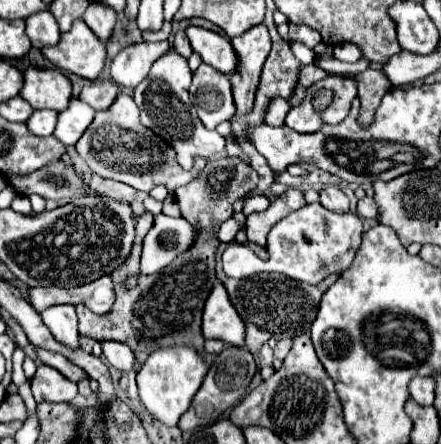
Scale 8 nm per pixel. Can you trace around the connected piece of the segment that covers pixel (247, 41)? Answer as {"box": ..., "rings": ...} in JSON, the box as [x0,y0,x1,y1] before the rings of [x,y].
{"box":[230,24,270,116],"rings":[[[256,24],[252,30],[232,38],[232,46],[238,54],[238,70],[230,76],[236,112],[242,116],[252,110],[254,94],[258,88],[262,66],[270,54],[270,34],[264,24]]]}

